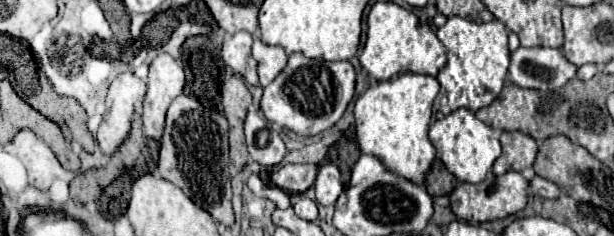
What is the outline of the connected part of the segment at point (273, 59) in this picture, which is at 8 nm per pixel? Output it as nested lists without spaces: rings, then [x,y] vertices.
[[[257,35],[253,41],[253,57],[259,65],[261,87],[267,87],[285,69],[285,63],[287,63],[287,53],[283,47],[265,45]]]

